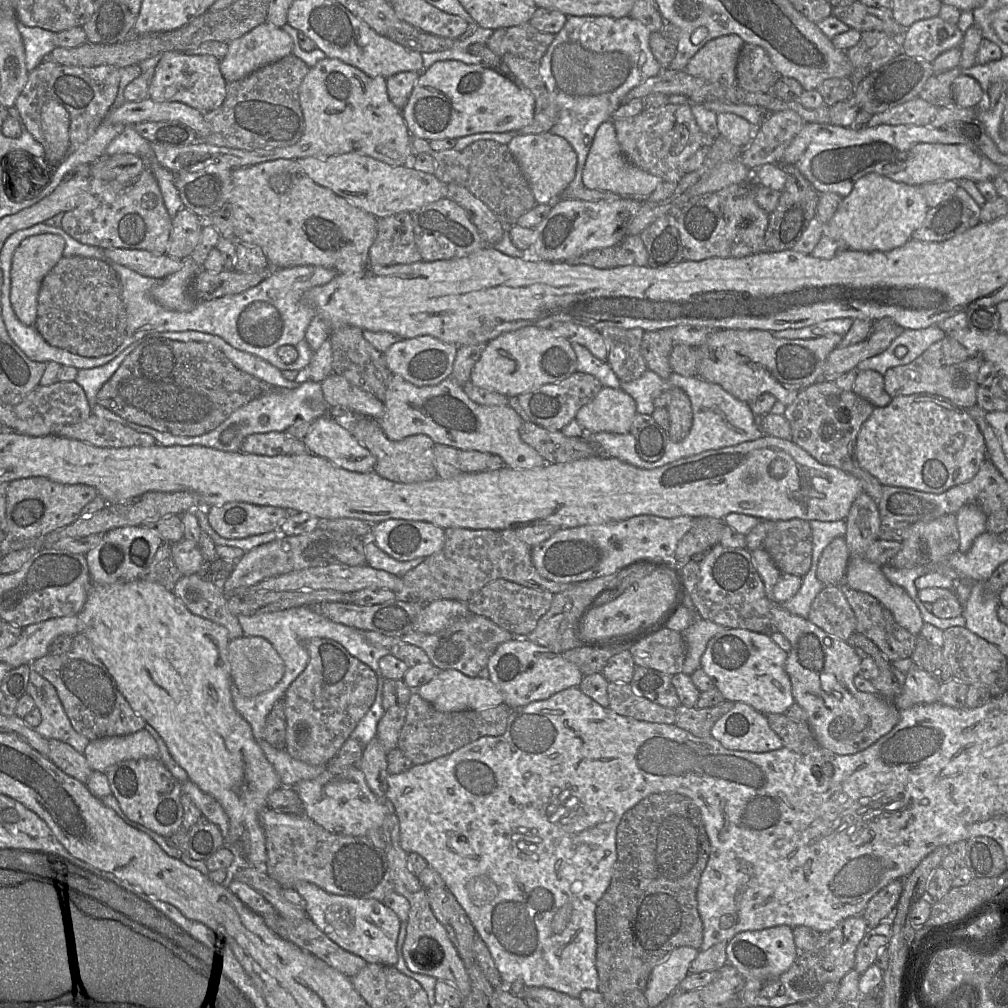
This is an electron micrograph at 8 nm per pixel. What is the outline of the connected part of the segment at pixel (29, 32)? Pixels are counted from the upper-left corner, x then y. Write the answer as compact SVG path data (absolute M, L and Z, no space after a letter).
M19 21L16 24L25 49L26 68L30 72L54 50L57 33L39 27L27 27Z

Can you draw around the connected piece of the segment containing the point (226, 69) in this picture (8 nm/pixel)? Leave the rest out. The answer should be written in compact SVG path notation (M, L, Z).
M266 22L228 42L227 54L220 60L220 71L226 82L240 80L292 54L292 50L291 37L283 29Z

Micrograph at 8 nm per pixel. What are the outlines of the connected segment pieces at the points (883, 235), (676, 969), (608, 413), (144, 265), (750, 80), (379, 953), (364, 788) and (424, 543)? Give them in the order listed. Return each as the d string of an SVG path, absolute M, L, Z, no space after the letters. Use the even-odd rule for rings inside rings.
M877 173L857 180L851 193L842 199L832 219L824 225L824 234L844 241L857 251L890 251L901 247L923 224L929 206L920 187L896 182Z
M681 946L671 951L666 959L653 968L645 989L645 998L650 1007L659 1005L672 993L679 991L679 984L688 975L690 964L698 953L698 949Z
M602 387L594 399L582 406L575 420L586 434L626 434L636 415L635 401L621 388Z
M108 248L105 256L134 272L149 278L164 279L178 272L183 261L165 254L155 254L146 250Z
M744 43L736 64L737 85L747 92L768 93L778 78L766 51Z
M306 881L296 882L293 889L304 899L307 917L341 948L362 957L367 963L396 965L396 944L401 921L381 901L331 894Z
M351 766L340 773L326 770L313 780L294 785L304 805L304 814L329 832L346 836L367 836L373 829L382 828L385 807L369 788L359 766Z
M389 519L372 525L371 540L398 561L429 557L440 551L445 541L445 529L425 521Z

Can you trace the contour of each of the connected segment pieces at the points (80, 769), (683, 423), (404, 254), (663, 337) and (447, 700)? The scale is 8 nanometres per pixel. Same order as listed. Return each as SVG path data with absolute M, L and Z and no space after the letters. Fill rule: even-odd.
M47 739L49 754L47 758L66 774L86 784L93 770L83 753L77 752L69 744L55 739Z
M677 387L667 390L669 403L666 407L669 416L668 437L679 442L685 438L692 425L692 409L686 393Z
M400 212L379 219L377 237L369 251L369 264L392 266L420 261L412 214Z
M668 329L645 331L642 337L641 354L647 367L663 379L673 372L669 364L673 345Z
M454 669L441 670L417 692L440 712L481 710L504 703L501 691L489 678L469 677Z

